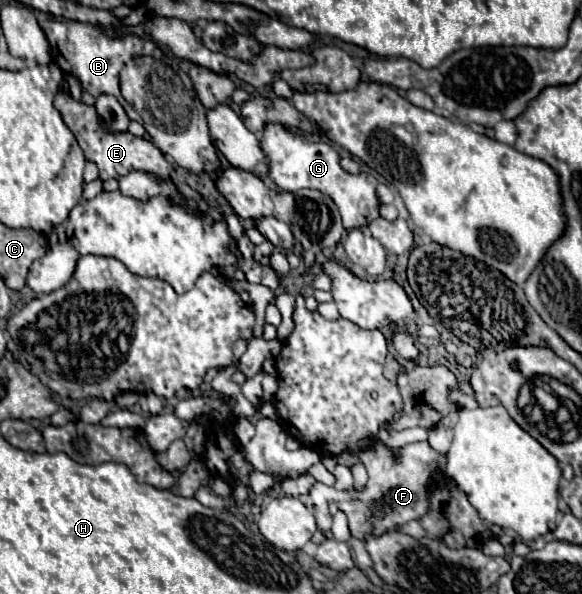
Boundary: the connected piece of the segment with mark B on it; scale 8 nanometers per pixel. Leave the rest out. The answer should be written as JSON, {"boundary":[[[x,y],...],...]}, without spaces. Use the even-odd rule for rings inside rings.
{"boundary":[[[47,19],[47,21],[43,21],[41,29],[47,35],[47,41],[51,45],[51,57],[53,57],[55,65],[59,65],[63,71],[75,75],[81,81],[83,89],[93,93],[95,97],[99,97],[103,93],[114,95],[125,109],[130,120],[138,121],[144,125],[141,115],[121,96],[119,71],[123,69],[123,65],[129,59],[133,59],[133,55],[151,55],[151,53],[155,53],[157,45],[151,39],[137,37],[137,35],[133,34],[111,39],[99,27],[83,25],[79,21]],[[73,33],[77,33],[77,35],[73,35]]]}

